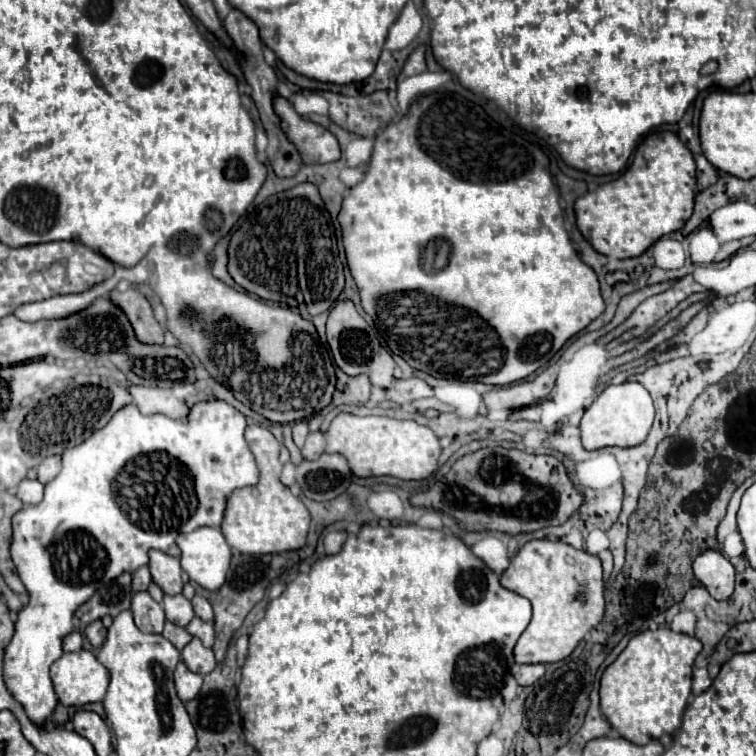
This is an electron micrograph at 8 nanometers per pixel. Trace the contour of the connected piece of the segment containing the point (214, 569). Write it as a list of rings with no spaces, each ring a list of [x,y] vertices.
[[[199,527],[191,533],[181,533],[177,545],[181,549],[181,567],[189,579],[209,591],[219,591],[231,563],[231,547],[221,529]]]

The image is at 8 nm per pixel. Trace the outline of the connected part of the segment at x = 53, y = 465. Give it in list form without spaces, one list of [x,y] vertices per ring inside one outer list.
[[[51,455],[47,457],[39,467],[37,467],[37,473],[39,473],[39,481],[43,485],[47,485],[51,479],[55,479],[55,475],[59,473],[61,469],[61,455]]]

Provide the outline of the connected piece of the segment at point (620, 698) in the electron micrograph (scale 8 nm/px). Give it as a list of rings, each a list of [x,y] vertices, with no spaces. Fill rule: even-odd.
[[[667,627],[635,635],[601,677],[601,711],[611,727],[635,745],[677,731],[691,695],[691,673],[699,651],[699,639]]]

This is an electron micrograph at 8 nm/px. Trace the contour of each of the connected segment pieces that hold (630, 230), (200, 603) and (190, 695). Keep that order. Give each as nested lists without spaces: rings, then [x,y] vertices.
[[[673,133],[649,137],[637,147],[635,159],[621,179],[575,201],[577,227],[595,251],[615,259],[637,257],[657,239],[685,225],[693,213],[695,187],[695,159],[687,145]]]
[[[195,595],[191,601],[193,601],[193,607],[195,607],[195,615],[197,615],[199,619],[203,619],[203,621],[213,621],[213,609],[211,609],[211,605],[209,605],[209,601],[207,601],[205,597]]]
[[[183,661],[177,665],[177,669],[175,669],[175,685],[177,685],[179,699],[183,703],[197,697],[197,693],[201,689],[201,683],[203,683],[203,677],[199,673],[189,671]]]

